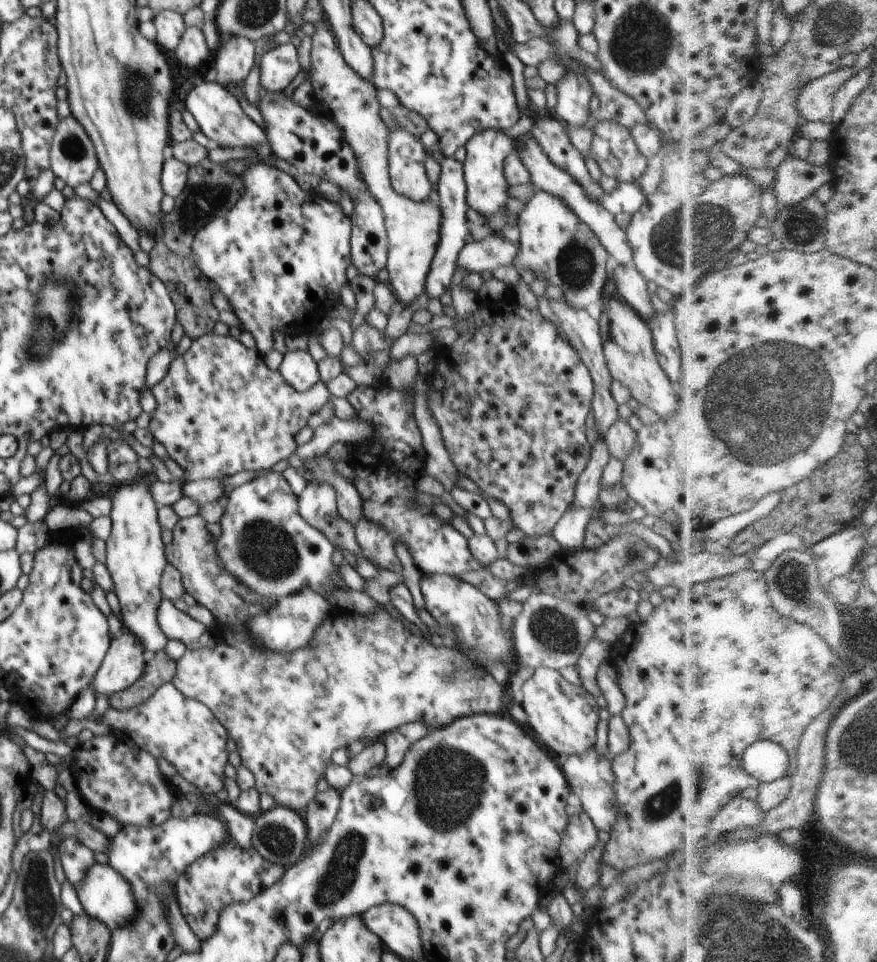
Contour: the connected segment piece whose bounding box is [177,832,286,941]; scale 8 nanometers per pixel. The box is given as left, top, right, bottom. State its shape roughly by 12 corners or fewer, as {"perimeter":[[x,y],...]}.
{"perimeter":[[221,847],[179,876],[179,907],[201,940],[229,904],[252,900],[286,868]]}

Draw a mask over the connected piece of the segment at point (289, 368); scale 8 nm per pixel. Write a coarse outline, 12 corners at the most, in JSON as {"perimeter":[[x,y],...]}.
{"perimeter":[[308,350],[288,351],[278,372],[298,392],[321,380]]}

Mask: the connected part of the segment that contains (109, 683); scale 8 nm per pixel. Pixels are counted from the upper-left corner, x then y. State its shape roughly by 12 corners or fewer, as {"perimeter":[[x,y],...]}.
{"perimeter":[[112,638],[93,678],[96,696],[126,690],[144,672],[142,641]]}

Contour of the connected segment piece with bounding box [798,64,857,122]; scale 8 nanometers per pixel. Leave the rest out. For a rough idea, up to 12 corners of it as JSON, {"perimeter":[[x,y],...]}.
{"perimeter":[[838,69],[808,83],[798,99],[804,120],[834,122],[838,91],[856,75]]}

